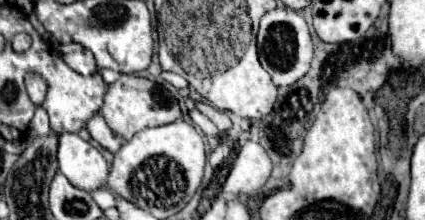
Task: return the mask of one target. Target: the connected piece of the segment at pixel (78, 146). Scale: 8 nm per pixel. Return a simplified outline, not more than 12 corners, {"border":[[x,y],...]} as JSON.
{"border":[[61,134],[59,170],[77,188],[105,188],[105,158],[77,134]]}

